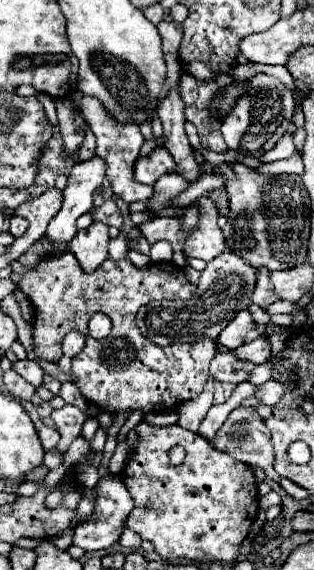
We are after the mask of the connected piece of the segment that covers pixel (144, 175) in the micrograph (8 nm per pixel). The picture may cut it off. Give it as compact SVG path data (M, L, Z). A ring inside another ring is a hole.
M157 146L147 156L139 156L133 168L133 176L137 182L151 186L163 172L169 172L171 168L175 168L175 160L171 158L169 150L165 146Z

